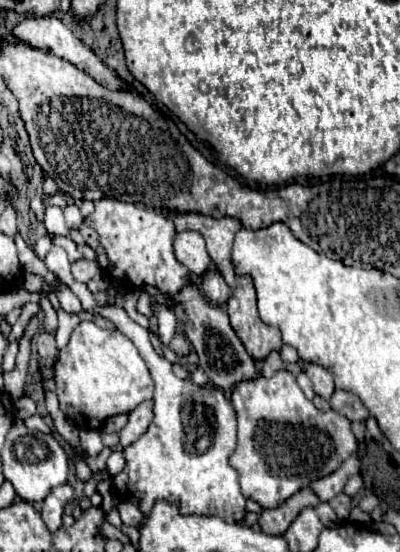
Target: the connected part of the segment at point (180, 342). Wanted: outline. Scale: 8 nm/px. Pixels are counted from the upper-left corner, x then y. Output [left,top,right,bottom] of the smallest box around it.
[169,333,191,355]

